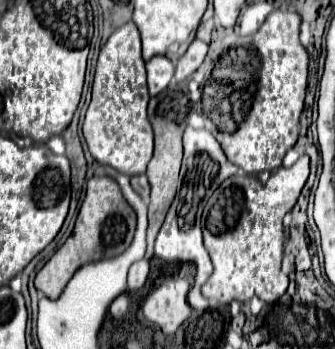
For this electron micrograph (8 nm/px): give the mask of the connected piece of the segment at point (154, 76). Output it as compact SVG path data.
M155 55L153 59L149 59L147 61L147 85L149 85L149 93L151 95L161 93L169 85L173 73L175 73L175 65L173 65L173 61L169 57Z

